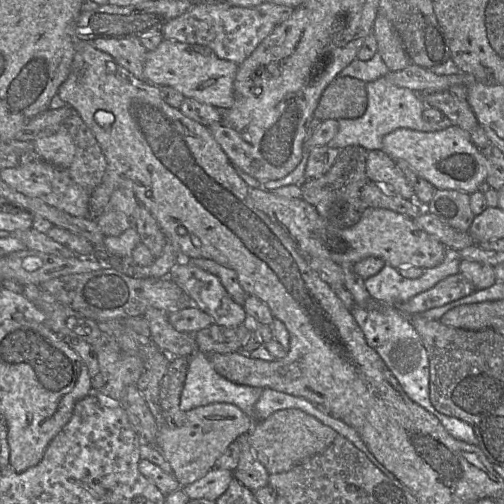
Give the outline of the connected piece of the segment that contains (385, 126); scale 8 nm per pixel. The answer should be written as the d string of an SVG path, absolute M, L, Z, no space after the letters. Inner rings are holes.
M385 77L366 82L367 108L364 114L358 118L338 119L338 131L326 144L332 148L342 149L351 145L358 145L366 151L382 149L382 138L399 128L410 128L418 131L438 131L452 126L450 120L429 122L422 116L427 107L419 93L389 82Z

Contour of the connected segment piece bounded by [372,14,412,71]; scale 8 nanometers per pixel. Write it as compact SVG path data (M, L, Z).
M377 15L372 32L376 37L377 52L390 71L402 70L412 63L398 33L384 15Z

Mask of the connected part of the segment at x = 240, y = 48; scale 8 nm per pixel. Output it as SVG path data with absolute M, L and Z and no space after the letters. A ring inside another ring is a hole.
M198 1L182 15L168 21L162 33L164 39L203 45L219 58L241 64L276 27L273 19L257 8L237 7L227 1L210 4Z

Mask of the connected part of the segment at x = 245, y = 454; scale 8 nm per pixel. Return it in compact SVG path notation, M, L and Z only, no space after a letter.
M249 433L238 437L240 448L239 462L234 470L234 478L253 492L267 486L269 473L258 461L250 444Z

